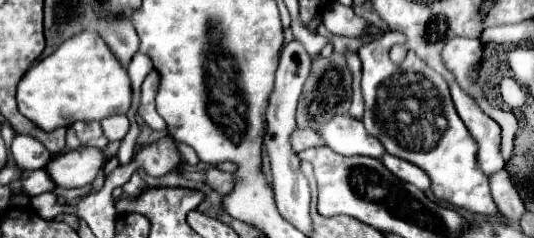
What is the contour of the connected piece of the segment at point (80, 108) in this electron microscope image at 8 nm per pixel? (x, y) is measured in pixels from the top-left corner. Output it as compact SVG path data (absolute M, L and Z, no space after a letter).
M81 31L67 39L53 55L35 63L17 87L17 105L19 111L31 119L43 131L53 131L57 127L69 127L75 121L101 121L109 115L127 113L131 107L131 79L127 69L121 67L119 59L109 51L103 39L95 31Z

